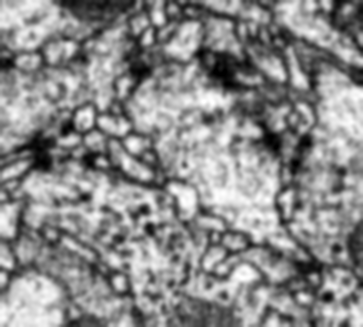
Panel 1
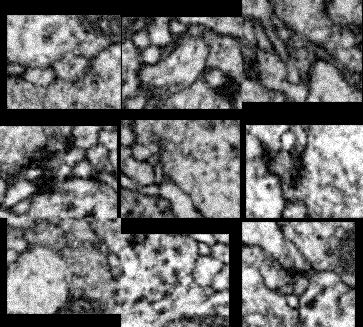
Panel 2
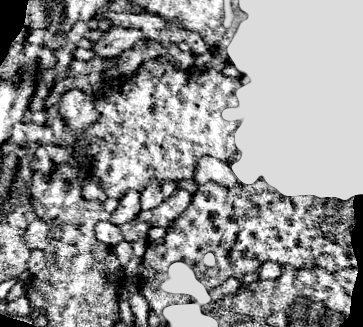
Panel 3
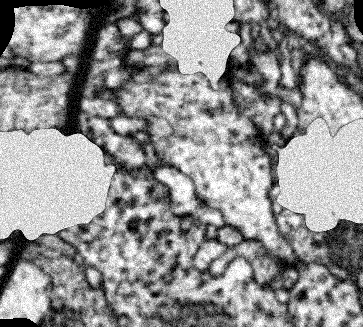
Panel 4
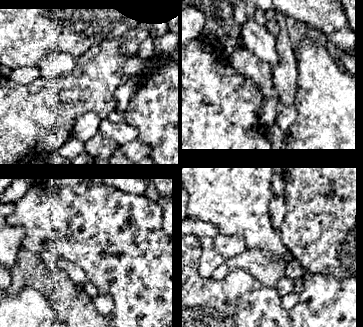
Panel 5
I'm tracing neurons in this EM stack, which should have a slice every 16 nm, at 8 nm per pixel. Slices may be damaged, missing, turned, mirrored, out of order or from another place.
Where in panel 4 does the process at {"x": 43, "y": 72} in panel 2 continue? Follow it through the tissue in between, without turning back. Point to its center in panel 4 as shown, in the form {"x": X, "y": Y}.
{"x": 45, "y": 70}

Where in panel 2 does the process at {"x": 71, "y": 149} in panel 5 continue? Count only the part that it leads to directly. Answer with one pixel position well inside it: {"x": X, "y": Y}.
{"x": 75, "y": 155}

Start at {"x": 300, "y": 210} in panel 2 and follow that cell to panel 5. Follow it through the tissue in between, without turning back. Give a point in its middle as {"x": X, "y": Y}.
{"x": 277, "y": 210}

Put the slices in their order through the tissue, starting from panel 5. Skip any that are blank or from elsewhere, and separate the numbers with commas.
5, 3, 1, 4, 2

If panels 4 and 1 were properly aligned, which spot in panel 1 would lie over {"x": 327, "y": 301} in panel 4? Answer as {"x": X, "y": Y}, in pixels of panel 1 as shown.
{"x": 352, "y": 302}

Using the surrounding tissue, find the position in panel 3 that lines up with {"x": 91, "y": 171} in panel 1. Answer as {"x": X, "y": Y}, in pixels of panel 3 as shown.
{"x": 162, "y": 245}

